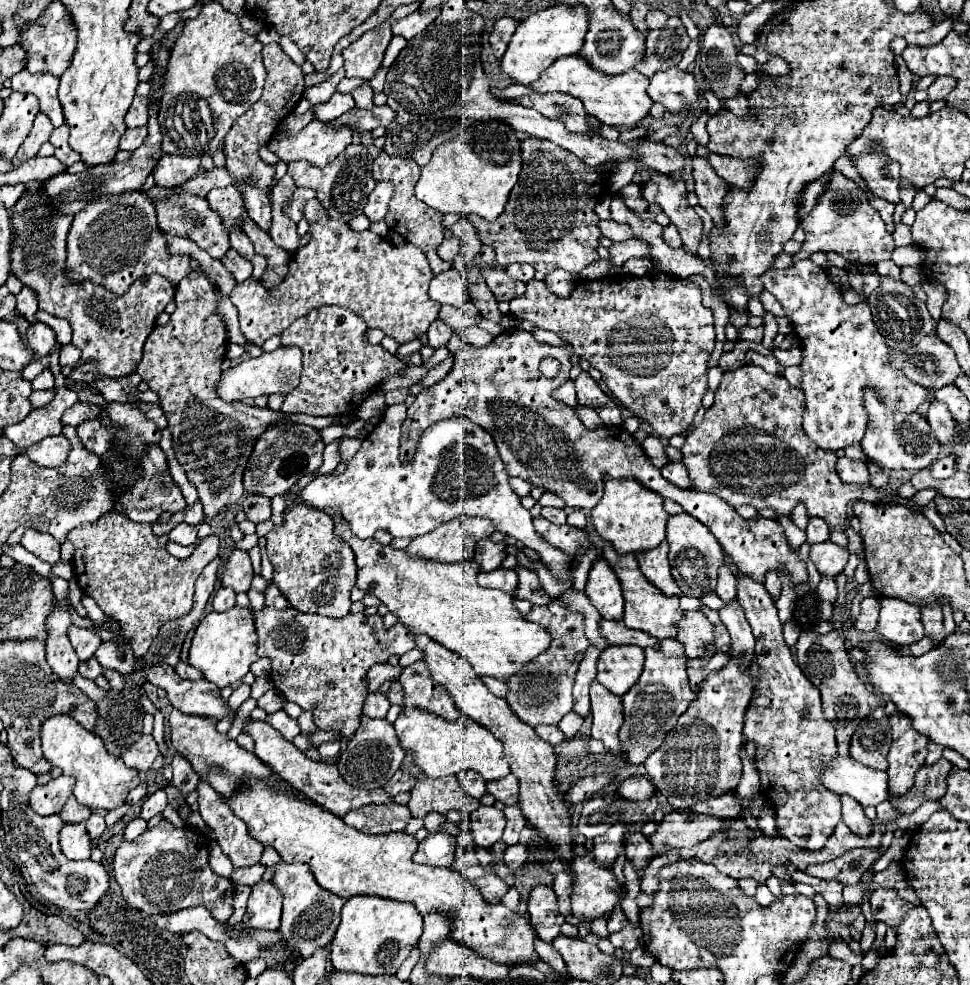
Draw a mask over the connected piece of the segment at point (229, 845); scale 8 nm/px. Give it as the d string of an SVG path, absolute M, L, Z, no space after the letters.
M205 780L199 782L197 792L199 792L199 812L207 822L207 826L213 828L215 840L221 846L223 854L229 856L231 864L235 868L257 864L263 854L263 846L249 836L245 824L233 816L229 806Z

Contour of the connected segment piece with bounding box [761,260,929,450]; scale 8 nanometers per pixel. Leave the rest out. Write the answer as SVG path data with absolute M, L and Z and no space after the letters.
M799 260L793 266L785 270L771 268L763 276L763 286L769 290L779 304L785 310L785 316L791 320L797 336L803 342L803 354L801 354L801 390L805 394L805 410L803 410L803 430L807 436L819 446L827 450L839 450L847 448L851 444L859 444L865 428L867 428L867 410L863 406L863 392L867 386L875 388L875 392L881 396L881 400L887 404L887 408L895 408L901 412L915 412L923 400L929 396L929 390L913 384L899 368L893 368L889 362L889 348L885 344L885 338L879 334L871 310L867 302L849 306L843 300L843 292L829 280L827 272L813 264L811 260Z

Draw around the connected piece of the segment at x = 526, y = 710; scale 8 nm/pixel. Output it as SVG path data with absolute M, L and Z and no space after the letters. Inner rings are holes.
M553 600L547 606L533 606L531 612L525 614L523 618L541 624L551 634L551 644L547 652L541 652L535 660L531 660L531 664L525 664L523 670L511 676L507 704L519 720L523 720L533 728L539 724L555 726L573 708L571 690L573 690L575 674L589 646L583 632L583 616L579 612L567 610L559 600Z

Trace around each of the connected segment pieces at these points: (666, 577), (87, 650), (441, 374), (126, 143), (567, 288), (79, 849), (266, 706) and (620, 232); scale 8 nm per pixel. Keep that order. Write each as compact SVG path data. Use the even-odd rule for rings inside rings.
M663 542L653 550L637 552L637 562L639 562L643 576L655 588L659 588L667 596L681 596L681 590L677 588L677 584L671 576L671 568L667 562L667 550L669 550L669 546L667 546L667 542Z
M71 626L67 636L69 636L69 642L75 648L81 662L89 660L101 644L101 638L95 632L91 632L87 628L79 628L79 626Z
M455 356L445 358L441 364L437 364L435 368L431 368L431 370L429 370L429 374L421 380L421 384L423 384L423 386L435 386L437 382L441 382L441 380L449 374L449 370L451 370L453 362L455 362Z
M133 128L133 130L127 130L127 132L121 136L119 148L133 152L133 150L137 150L137 148L143 144L145 136L147 136L147 128Z
M553 270L553 272L545 274L545 282L547 282L547 288L557 296L569 296L577 284L571 278L571 274L565 270Z
M83 822L63 826L61 850L71 860L89 860L91 858L91 838L87 836Z
M271 688L267 694L263 694L263 696L257 700L257 704L259 704L259 708L263 708L267 714L273 714L273 712L279 710L279 696L281 696L281 692L279 692L277 688Z
M601 220L599 222L599 230L605 238L609 238L611 242L621 242L621 240L627 240L631 238L631 228L627 228L625 224L617 224L613 220Z

